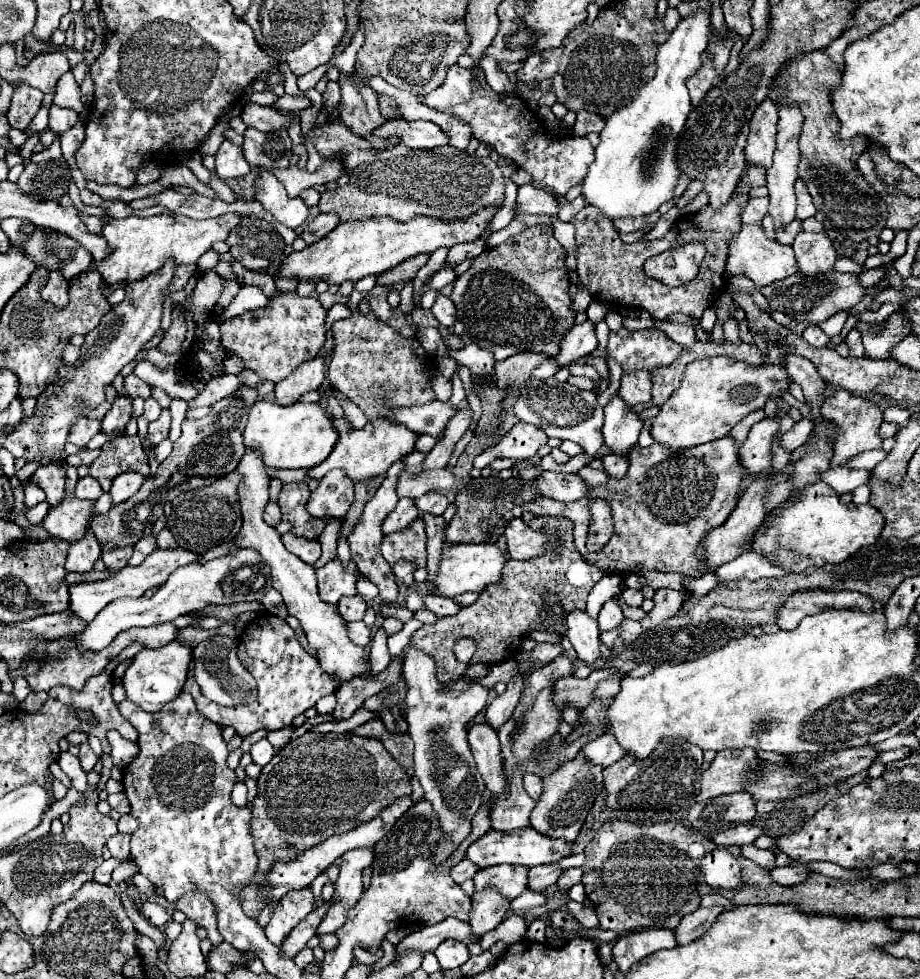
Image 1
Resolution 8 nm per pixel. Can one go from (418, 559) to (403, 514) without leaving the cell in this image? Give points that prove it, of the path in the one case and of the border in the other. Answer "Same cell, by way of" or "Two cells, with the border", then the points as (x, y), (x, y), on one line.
Two cells, with the border (384, 535), (403, 530), (413, 520), (421, 516)

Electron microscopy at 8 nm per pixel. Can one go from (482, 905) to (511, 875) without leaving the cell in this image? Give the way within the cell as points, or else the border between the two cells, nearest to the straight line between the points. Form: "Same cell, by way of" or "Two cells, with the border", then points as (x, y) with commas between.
Two cells, with the border (475, 894), (480, 894), (481, 892), (484, 892), (486, 890), (497, 891), (501, 896), (503, 896), (503, 898), (506, 898), (510, 901)

